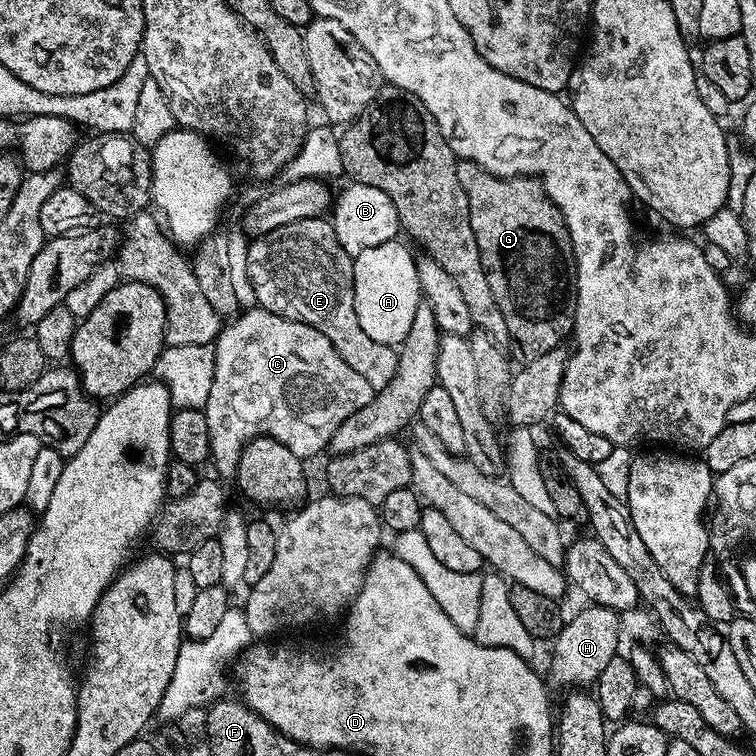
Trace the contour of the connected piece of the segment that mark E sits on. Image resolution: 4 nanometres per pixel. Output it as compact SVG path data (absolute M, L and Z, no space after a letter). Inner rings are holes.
M319 216L278 226L265 236L255 237L248 246L248 273L257 305L326 334L346 366L362 374L372 389L379 390L394 378L398 352L395 347L366 338L366 330L358 326L352 261L339 244L331 219Z

